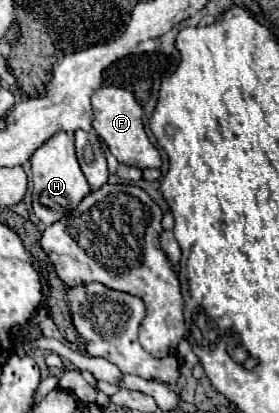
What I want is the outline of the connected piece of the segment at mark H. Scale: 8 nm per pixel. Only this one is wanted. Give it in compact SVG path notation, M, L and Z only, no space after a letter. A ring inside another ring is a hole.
M57 133L53 139L43 143L31 157L33 169L33 213L43 227L57 223L61 217L69 215L81 201L91 193L91 187L77 163L73 137L67 133Z

